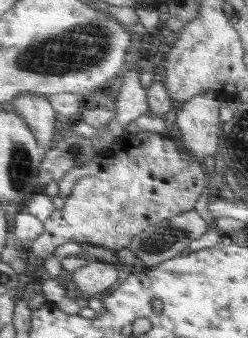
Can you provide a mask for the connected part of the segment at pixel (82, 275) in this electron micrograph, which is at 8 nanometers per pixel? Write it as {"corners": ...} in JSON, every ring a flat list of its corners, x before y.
{"corners":[[94,259,89,260,83,267,69,274,76,283,77,294,86,298,102,296,114,288,120,277,114,264]]}

